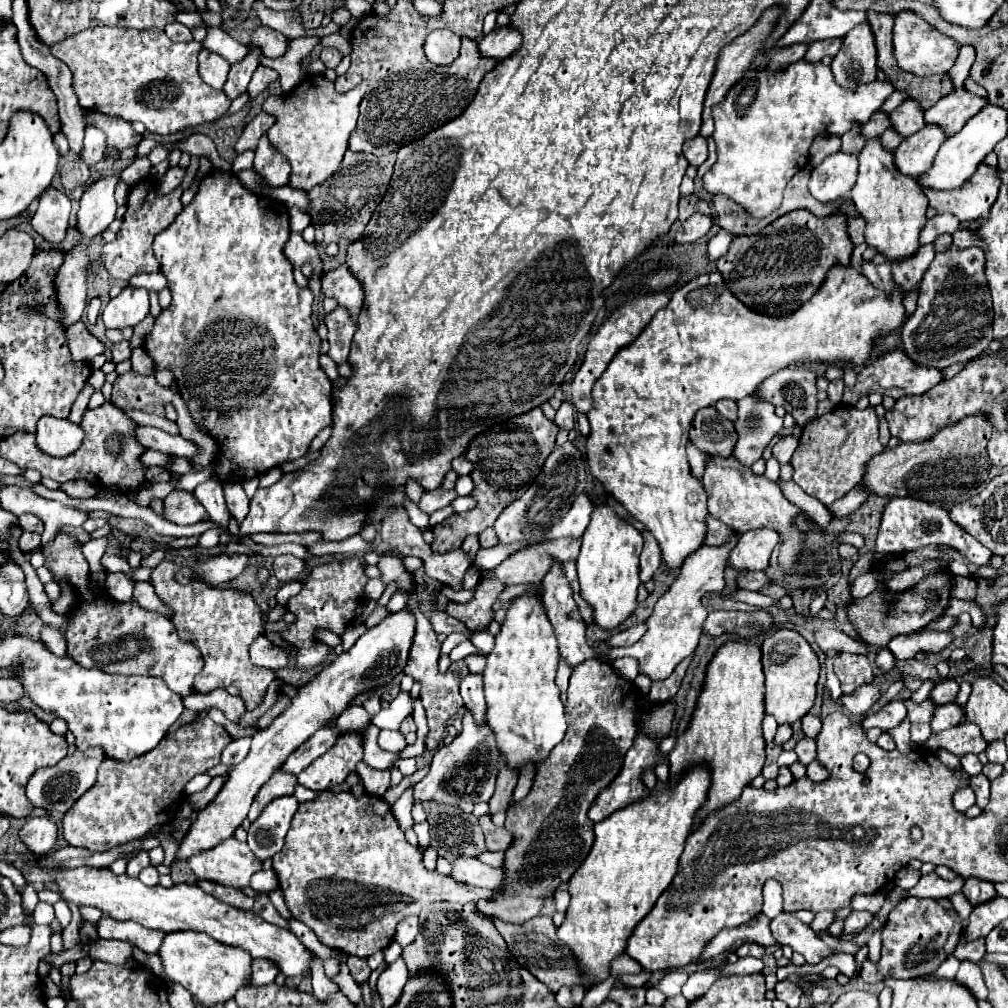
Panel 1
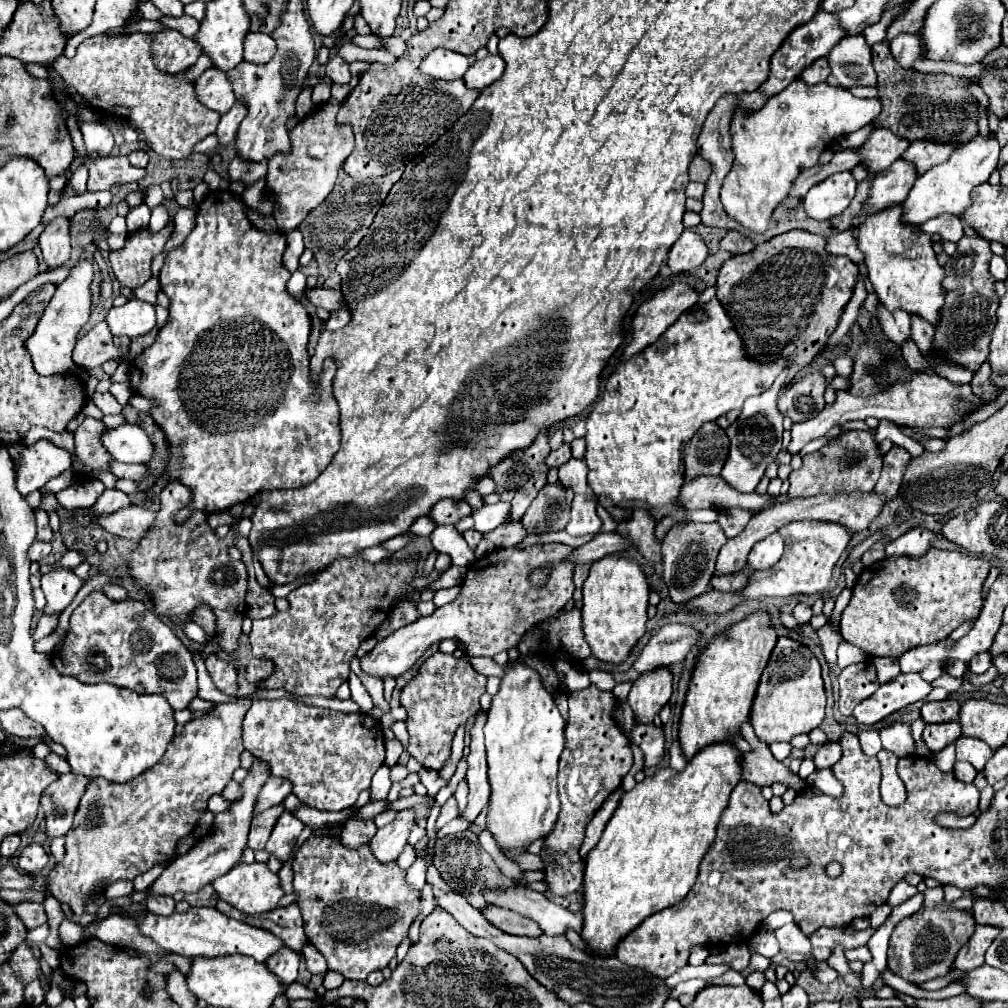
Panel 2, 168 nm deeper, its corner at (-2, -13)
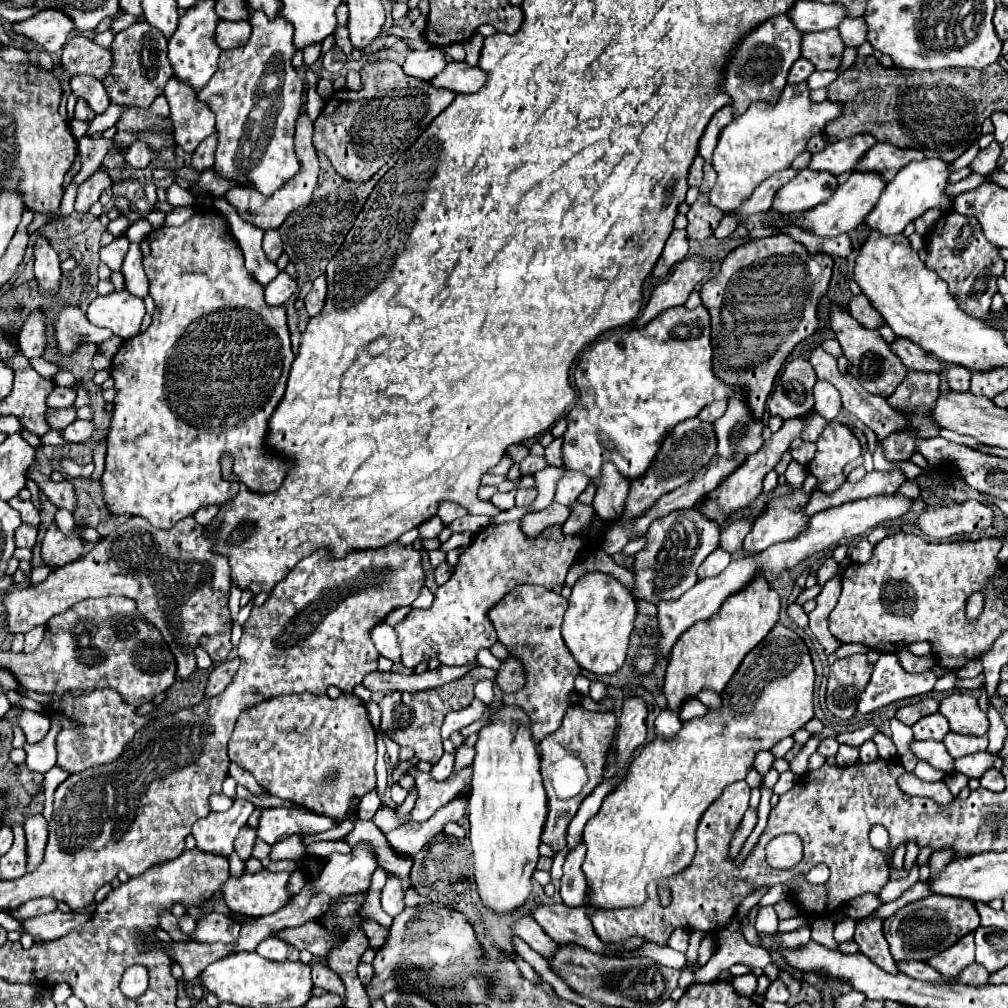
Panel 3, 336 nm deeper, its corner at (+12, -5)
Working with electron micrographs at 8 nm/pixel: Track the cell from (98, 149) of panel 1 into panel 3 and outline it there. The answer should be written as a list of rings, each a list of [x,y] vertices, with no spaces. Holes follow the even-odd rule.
[[[78,97],[78,103],[76,103],[76,119],[90,121],[90,119],[94,119],[94,117],[96,117],[96,113],[90,109],[88,101],[82,99],[82,97]]]

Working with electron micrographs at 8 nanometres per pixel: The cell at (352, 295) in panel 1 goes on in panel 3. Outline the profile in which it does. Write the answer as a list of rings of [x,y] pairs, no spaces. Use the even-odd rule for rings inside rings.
[[[280,273],[274,281],[270,281],[264,287],[264,299],[268,305],[284,305],[288,297],[294,295],[296,291],[296,279],[290,277],[288,273]]]

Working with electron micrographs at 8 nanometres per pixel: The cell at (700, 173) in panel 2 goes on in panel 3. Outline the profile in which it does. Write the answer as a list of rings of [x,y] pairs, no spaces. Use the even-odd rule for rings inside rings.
[[[696,155],[696,159],[690,165],[690,173],[688,173],[688,185],[698,187],[702,183],[702,167],[704,167],[704,159],[700,155]]]

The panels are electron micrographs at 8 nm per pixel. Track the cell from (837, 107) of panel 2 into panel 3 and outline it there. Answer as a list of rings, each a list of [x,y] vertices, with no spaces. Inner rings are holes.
[[[798,83],[798,87],[786,85],[776,107],[770,107],[768,103],[752,103],[744,115],[724,127],[718,139],[712,161],[718,179],[710,191],[710,203],[722,211],[738,207],[738,203],[748,199],[758,183],[762,183],[768,175],[788,169],[792,159],[806,149],[808,139],[822,133],[826,123],[836,119],[840,111],[842,105],[838,103],[812,103],[806,83]]]

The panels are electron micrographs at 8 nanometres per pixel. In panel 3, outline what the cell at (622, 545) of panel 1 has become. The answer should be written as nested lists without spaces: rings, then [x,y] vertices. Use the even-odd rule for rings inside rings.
[[[588,573],[572,587],[570,605],[562,623],[562,639],[580,669],[596,675],[616,673],[628,649],[628,637],[636,619],[636,603],[630,591],[614,577],[604,573]]]

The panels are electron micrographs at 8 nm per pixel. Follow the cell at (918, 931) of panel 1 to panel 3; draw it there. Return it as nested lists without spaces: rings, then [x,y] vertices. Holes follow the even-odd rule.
[[[928,895],[914,901],[884,921],[884,935],[890,943],[892,957],[896,961],[928,961],[940,951],[952,947],[960,937],[972,933],[980,925],[980,915],[974,901],[962,897]]]

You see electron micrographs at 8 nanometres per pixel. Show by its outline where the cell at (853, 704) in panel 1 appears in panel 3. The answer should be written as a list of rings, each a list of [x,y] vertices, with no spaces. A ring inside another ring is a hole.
[[[896,653],[880,655],[874,667],[874,675],[866,687],[866,691],[860,695],[858,711],[870,713],[880,707],[886,707],[894,701],[928,695],[934,691],[938,677],[932,671],[912,675],[906,673],[896,657]]]

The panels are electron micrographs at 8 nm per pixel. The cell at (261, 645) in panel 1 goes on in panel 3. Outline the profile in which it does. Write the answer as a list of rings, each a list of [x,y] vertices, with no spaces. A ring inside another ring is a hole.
[[[232,659],[232,661],[224,661],[220,663],[212,673],[210,673],[210,679],[206,683],[206,691],[204,691],[204,697],[214,697],[214,695],[220,695],[226,685],[232,681],[234,673],[238,671],[238,665],[240,665],[240,659]]]

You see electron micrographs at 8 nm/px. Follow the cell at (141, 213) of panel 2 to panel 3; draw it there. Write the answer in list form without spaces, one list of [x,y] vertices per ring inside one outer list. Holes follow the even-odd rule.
[[[124,215],[116,217],[116,219],[110,221],[110,225],[108,225],[108,231],[110,231],[114,237],[120,237],[122,233],[126,233],[126,229],[128,229],[128,219],[126,219]]]

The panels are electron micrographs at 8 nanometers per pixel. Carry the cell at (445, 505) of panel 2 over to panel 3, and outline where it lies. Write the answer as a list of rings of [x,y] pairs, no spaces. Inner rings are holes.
[[[442,503],[442,507],[438,509],[438,517],[444,521],[444,525],[450,525],[454,519],[464,517],[468,511],[456,503]]]

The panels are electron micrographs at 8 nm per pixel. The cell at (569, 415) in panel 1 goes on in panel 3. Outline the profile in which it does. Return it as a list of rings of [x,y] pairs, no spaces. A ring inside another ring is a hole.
[[[528,455],[524,461],[522,461],[522,465],[520,465],[522,469],[522,475],[528,475],[528,473],[536,473],[536,471],[540,471],[540,469],[544,469],[546,467],[546,459],[544,457],[534,457],[534,455]]]

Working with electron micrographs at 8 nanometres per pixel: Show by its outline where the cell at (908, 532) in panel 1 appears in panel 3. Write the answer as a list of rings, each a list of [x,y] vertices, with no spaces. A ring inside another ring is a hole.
[[[974,593],[974,595],[968,599],[968,609],[966,609],[968,613],[966,613],[966,615],[968,615],[970,619],[974,619],[974,617],[982,611],[982,605],[984,605],[984,595],[982,595],[982,593]]]

